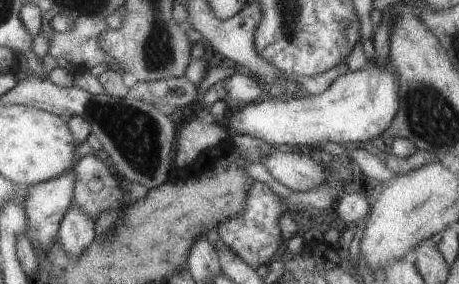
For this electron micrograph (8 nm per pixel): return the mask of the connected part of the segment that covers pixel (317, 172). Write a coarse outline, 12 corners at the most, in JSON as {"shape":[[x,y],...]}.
{"shape":[[266,150],[262,163],[291,190],[304,193],[327,180],[309,151]]}

